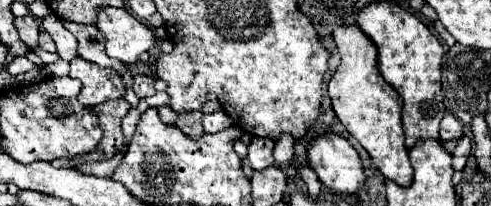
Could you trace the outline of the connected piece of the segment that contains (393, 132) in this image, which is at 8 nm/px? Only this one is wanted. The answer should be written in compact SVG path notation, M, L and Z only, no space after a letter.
M340 25L332 31L332 39L338 45L338 53L342 57L340 61L340 75L334 75L328 83L328 93L332 97L332 107L340 123L346 127L346 131L360 141L360 145L370 153L374 165L382 171L386 179L394 179L400 185L410 185L412 183L412 165L408 159L408 149L404 145L404 131L402 131L402 121L400 121L400 111L402 111L402 99L394 91L392 85L384 81L378 69L378 49L376 45L360 31L358 25Z

